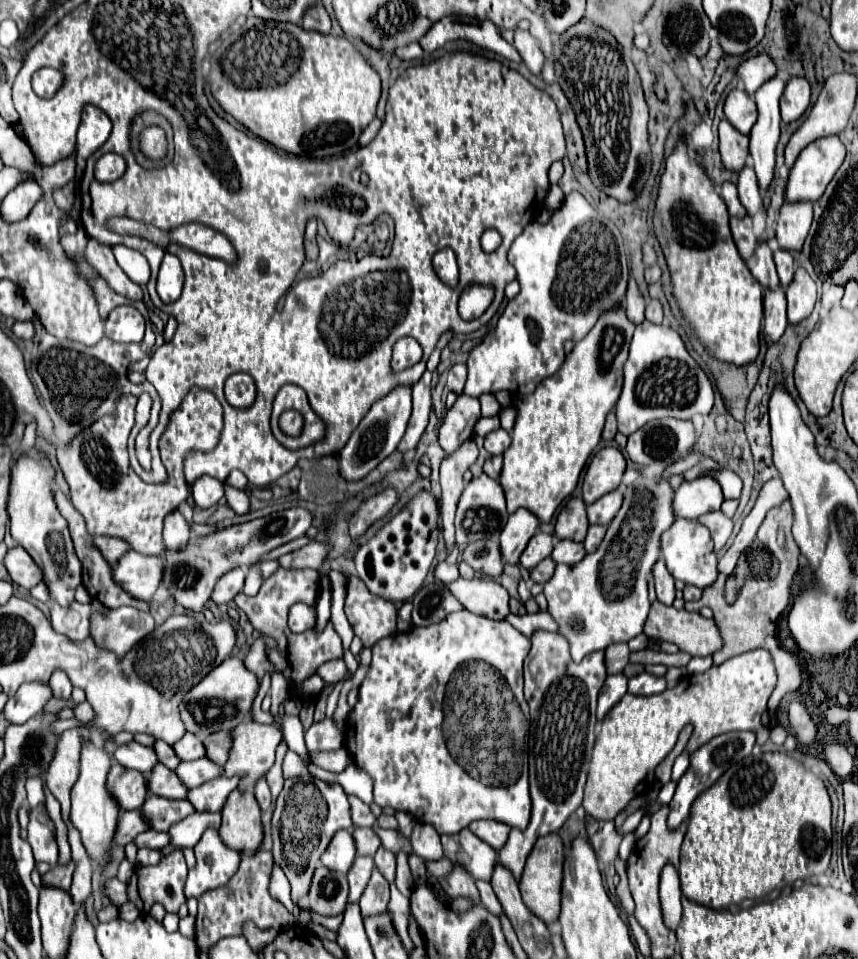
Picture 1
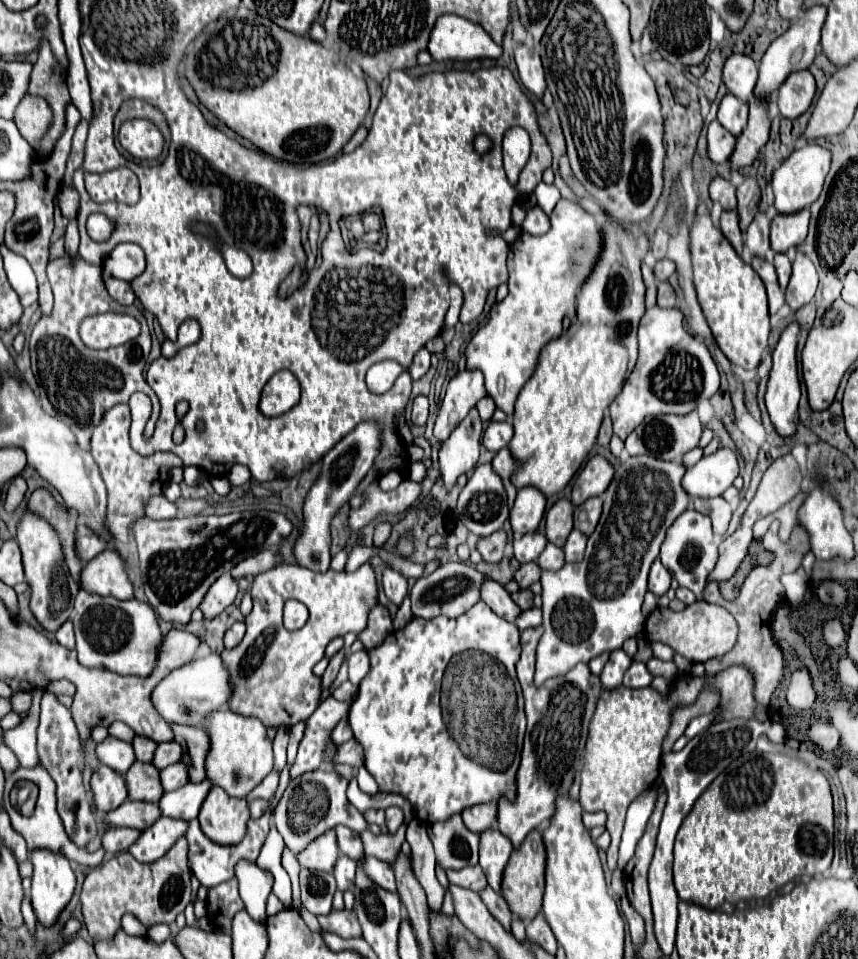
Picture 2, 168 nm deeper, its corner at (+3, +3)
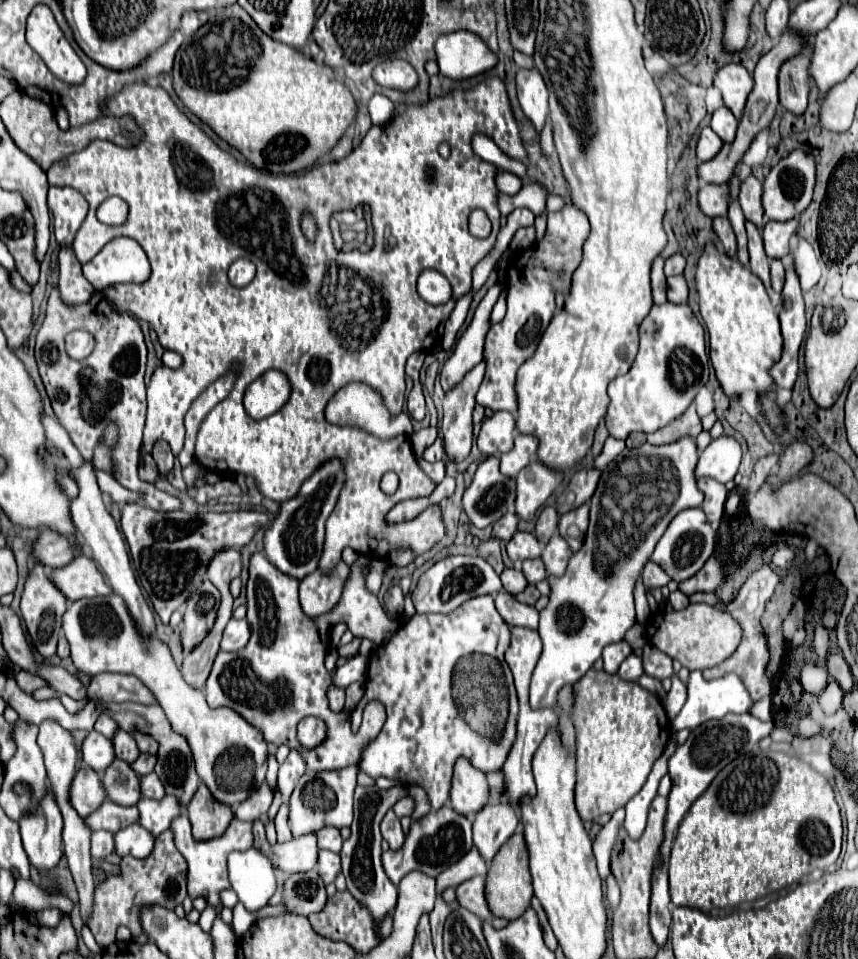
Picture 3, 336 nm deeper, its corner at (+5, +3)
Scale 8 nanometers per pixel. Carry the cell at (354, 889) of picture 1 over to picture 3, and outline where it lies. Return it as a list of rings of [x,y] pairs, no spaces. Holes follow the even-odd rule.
[[[320,851],[318,855],[318,863],[316,863],[316,871],[318,875],[322,877],[322,881],[328,885],[328,883],[334,883],[338,871],[342,869],[340,865],[340,855],[334,853],[334,851]]]

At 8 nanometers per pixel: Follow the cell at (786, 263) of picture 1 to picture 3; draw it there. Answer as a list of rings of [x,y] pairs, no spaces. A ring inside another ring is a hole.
[[[774,259],[772,263],[770,263],[770,277],[772,277],[772,289],[774,289],[774,293],[780,293],[782,291],[782,287],[784,287],[784,265],[782,265],[782,261],[778,261],[778,259]]]

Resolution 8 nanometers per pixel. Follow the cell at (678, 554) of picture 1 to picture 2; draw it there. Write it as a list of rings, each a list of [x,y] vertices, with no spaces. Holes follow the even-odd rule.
[[[686,509],[666,531],[666,539],[662,543],[660,559],[664,567],[676,577],[680,587],[690,589],[696,595],[696,601],[704,601],[704,589],[708,585],[708,575],[716,567],[718,547],[714,543],[710,519],[694,509]]]

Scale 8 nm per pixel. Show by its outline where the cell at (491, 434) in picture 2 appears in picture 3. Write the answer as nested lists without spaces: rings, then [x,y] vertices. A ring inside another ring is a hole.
[[[498,411],[492,417],[484,419],[482,429],[476,437],[478,449],[484,455],[502,455],[514,447],[516,419],[508,411]]]

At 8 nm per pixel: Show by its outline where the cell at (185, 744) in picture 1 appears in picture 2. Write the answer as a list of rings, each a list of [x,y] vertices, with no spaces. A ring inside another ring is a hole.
[[[170,741],[170,743],[160,743],[156,753],[154,753],[154,761],[152,765],[156,765],[158,769],[164,769],[176,761],[180,761],[180,755],[184,755],[184,749],[180,747],[180,743]]]

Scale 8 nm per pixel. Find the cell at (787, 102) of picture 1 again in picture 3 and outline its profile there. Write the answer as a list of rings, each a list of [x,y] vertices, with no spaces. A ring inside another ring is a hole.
[[[794,55],[786,59],[786,63],[780,67],[778,75],[780,103],[796,115],[802,115],[808,103],[808,91],[810,91],[808,67],[810,67],[808,55]]]

